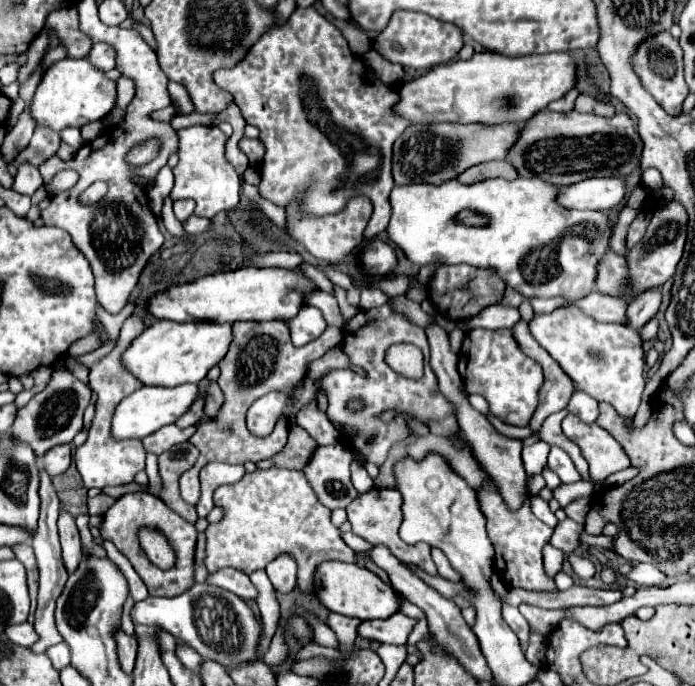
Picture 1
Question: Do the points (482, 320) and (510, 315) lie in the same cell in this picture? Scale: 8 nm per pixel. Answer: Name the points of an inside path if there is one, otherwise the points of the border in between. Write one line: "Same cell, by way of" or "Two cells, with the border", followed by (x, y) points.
Same cell, by way of (498, 322)

